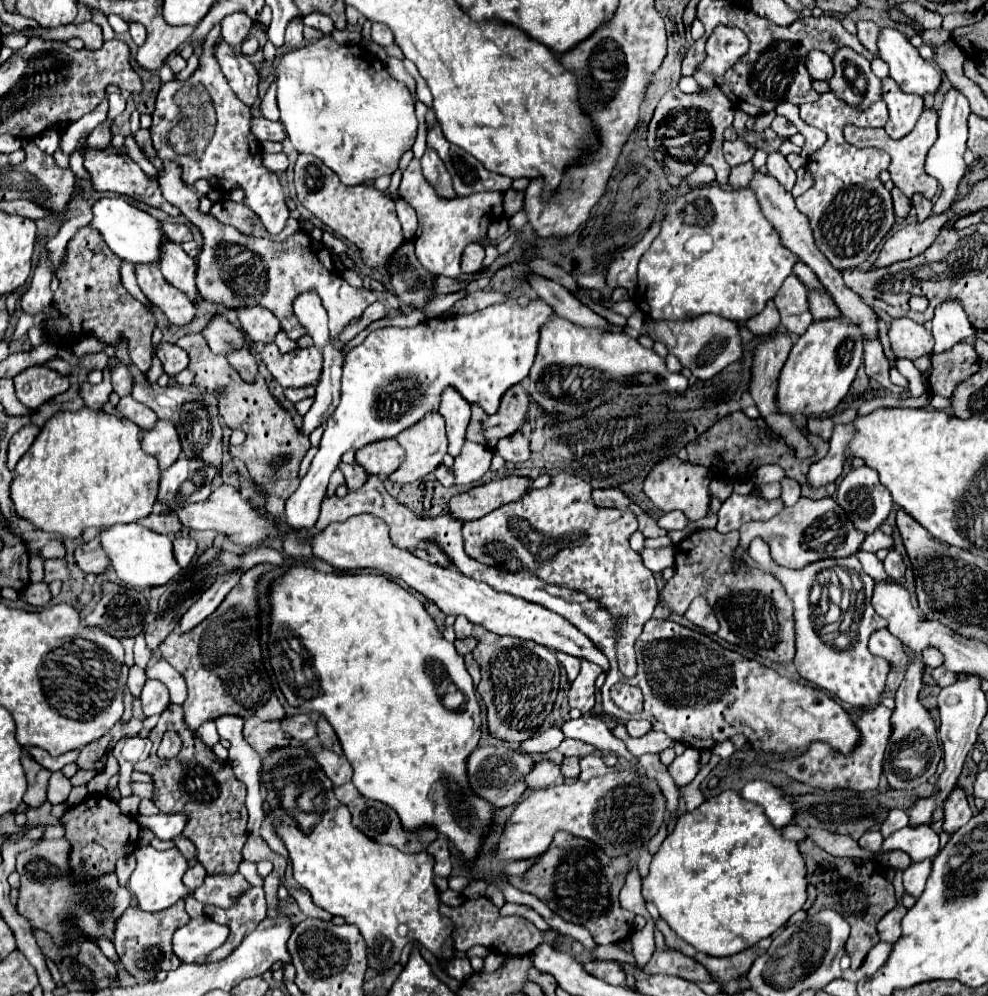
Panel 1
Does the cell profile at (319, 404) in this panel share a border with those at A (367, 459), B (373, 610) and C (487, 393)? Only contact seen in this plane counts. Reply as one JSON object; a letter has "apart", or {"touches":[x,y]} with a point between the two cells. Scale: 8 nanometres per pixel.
{"A":"apart","B":"apart","C":{"touches":[340,389]}}

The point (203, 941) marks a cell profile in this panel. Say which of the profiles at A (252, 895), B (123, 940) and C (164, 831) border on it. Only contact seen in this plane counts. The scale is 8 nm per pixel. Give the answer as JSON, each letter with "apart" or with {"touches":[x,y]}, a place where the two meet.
{"A":{"touches":[226,937]},"B":{"touches":[171,941]},"C":"apart"}

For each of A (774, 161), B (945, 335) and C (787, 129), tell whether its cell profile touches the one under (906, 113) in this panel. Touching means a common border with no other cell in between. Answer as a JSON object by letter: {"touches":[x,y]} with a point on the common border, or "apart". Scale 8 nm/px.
{"A":"apart","B":"apart","C":"apart"}

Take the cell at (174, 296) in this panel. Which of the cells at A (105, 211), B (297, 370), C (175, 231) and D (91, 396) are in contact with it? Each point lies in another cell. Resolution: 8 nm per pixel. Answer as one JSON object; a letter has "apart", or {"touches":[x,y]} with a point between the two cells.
{"A":{"touches":[146,264]},"B":"apart","C":"apart","D":"apart"}

